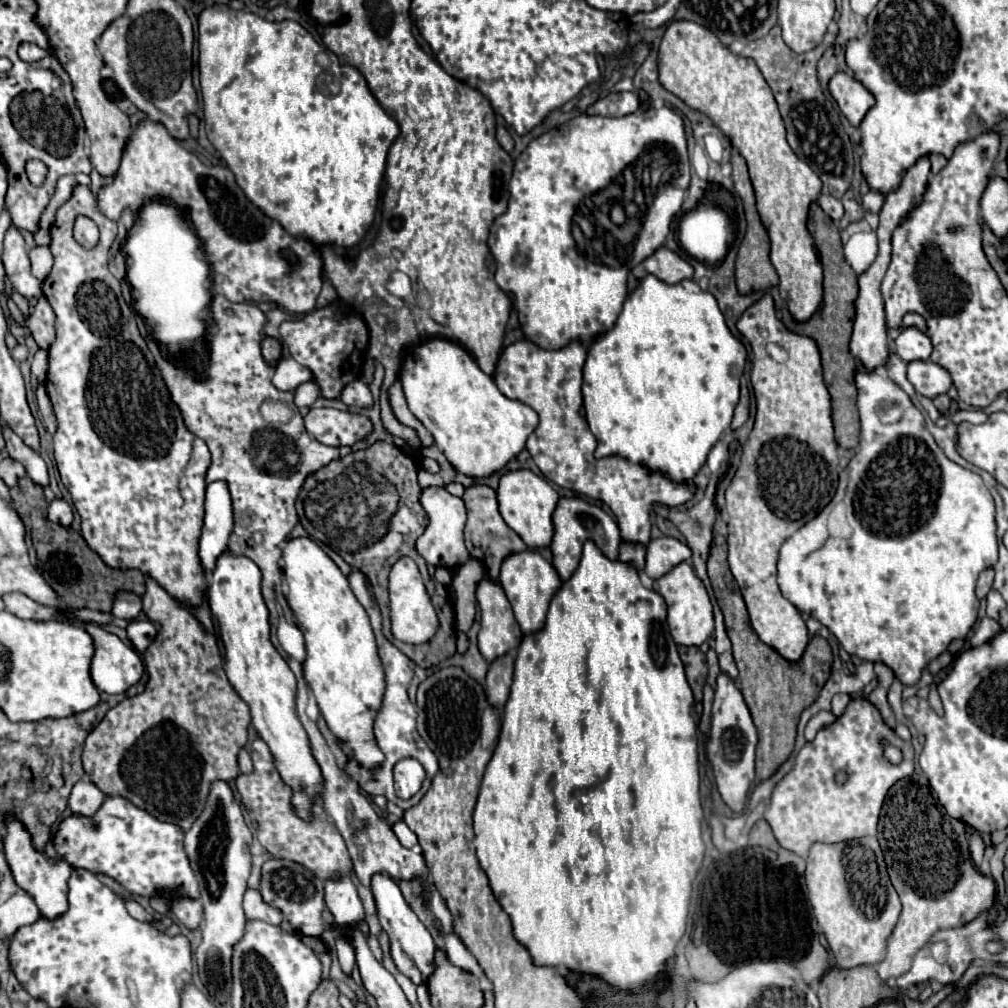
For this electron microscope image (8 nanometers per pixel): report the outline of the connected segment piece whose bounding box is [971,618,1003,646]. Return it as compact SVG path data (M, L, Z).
M983 618L971 638L971 646L979 646L979 644L985 644L987 640L991 640L991 636L997 636L1001 632L1001 624L993 618Z

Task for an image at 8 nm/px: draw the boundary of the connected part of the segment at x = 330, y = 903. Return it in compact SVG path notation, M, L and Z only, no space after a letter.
M343 876L343 880L325 880L325 904L337 924L351 924L351 928L359 928L359 922L365 920L363 904L347 876Z

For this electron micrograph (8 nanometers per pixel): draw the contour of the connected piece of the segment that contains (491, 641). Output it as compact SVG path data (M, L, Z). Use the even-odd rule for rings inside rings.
M485 576L475 590L481 608L479 650L485 660L495 660L519 646L523 632L513 616L511 604L497 580Z

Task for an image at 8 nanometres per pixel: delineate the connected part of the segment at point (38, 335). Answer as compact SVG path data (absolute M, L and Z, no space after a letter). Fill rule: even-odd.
M41 296L37 300L35 310L31 312L29 317L24 317L21 314L11 297L7 299L7 306L16 323L31 330L31 336L35 338L39 348L47 350L53 344L53 340L55 340L55 314L53 314L49 302L45 300L45 296Z

